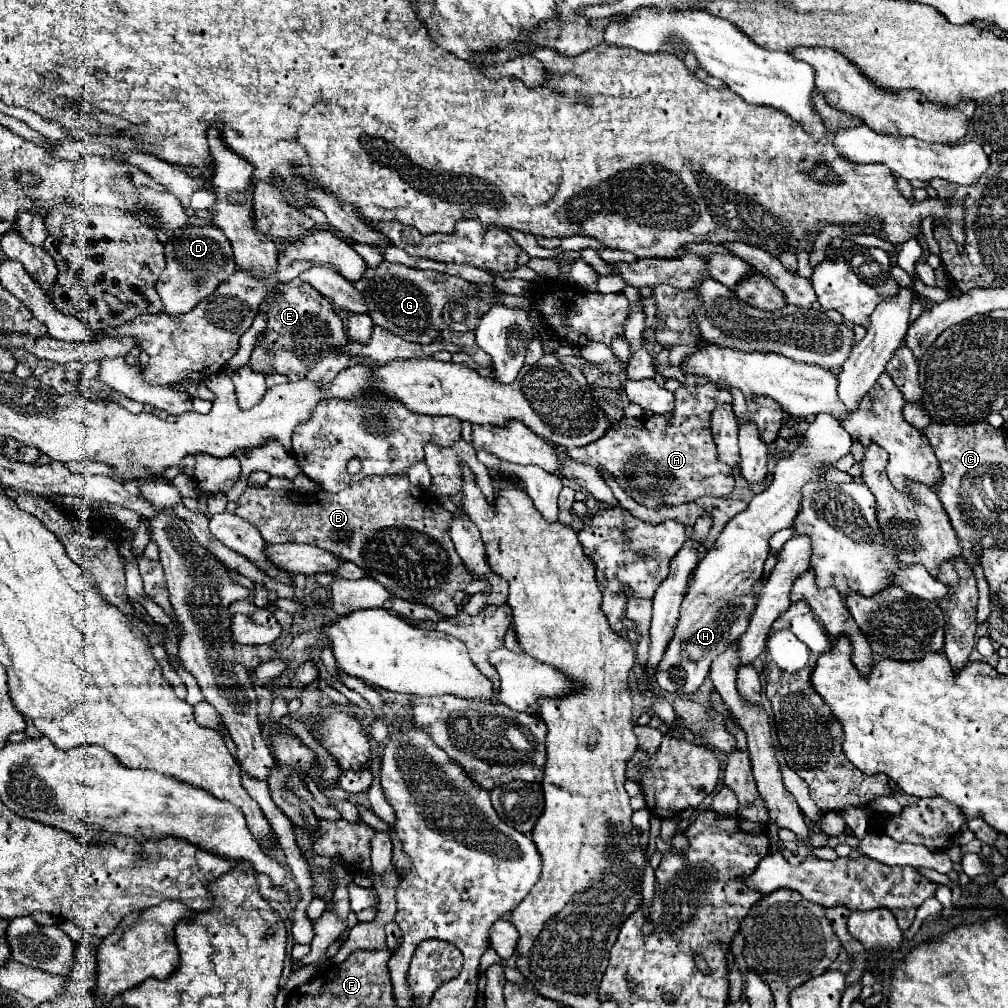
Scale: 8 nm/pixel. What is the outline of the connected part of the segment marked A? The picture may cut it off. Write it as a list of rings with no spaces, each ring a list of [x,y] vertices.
[[[712,384],[680,386],[676,394],[680,396],[676,396],[676,408],[670,416],[622,418],[606,436],[588,446],[566,450],[566,456],[574,462],[608,472],[616,480],[622,476],[628,494],[646,508],[696,502],[704,496],[728,496],[734,490],[734,470],[716,460],[716,448],[712,448],[710,436],[710,416],[718,406],[716,400],[732,400],[732,396]]]

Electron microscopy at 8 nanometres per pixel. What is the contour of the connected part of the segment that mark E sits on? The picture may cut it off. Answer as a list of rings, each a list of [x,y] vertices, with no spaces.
[[[302,278],[288,284],[278,282],[262,300],[260,314],[266,316],[268,324],[264,338],[256,340],[248,362],[254,372],[284,374],[288,380],[312,380],[324,386],[336,378],[336,372],[350,366],[350,358],[344,358],[340,352],[340,348],[348,344],[348,336],[344,334],[338,308]]]

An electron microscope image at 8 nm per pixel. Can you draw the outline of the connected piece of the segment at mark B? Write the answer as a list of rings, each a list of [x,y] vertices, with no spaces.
[[[372,476],[364,478],[336,494],[320,492],[320,498],[314,494],[298,494],[298,492],[284,492],[284,490],[270,490],[266,486],[248,486],[238,498],[236,514],[250,524],[254,524],[268,544],[282,544],[282,542],[304,542],[320,546],[328,552],[336,552],[342,560],[350,560],[356,566],[370,572],[374,580],[378,580],[388,592],[400,596],[404,600],[420,602],[436,612],[442,612],[446,618],[456,616],[458,606],[454,602],[454,594],[464,590],[470,582],[478,580],[472,574],[460,556],[454,550],[454,544],[448,536],[448,524],[452,514],[444,510],[436,496],[430,498],[428,490],[410,484],[408,476]]]

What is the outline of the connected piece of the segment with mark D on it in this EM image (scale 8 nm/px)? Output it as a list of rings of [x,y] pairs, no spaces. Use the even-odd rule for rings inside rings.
[[[184,226],[168,234],[166,238],[166,270],[156,282],[156,290],[164,304],[166,314],[190,312],[200,300],[208,298],[218,282],[226,280],[234,270],[236,262],[228,238],[218,226]]]

